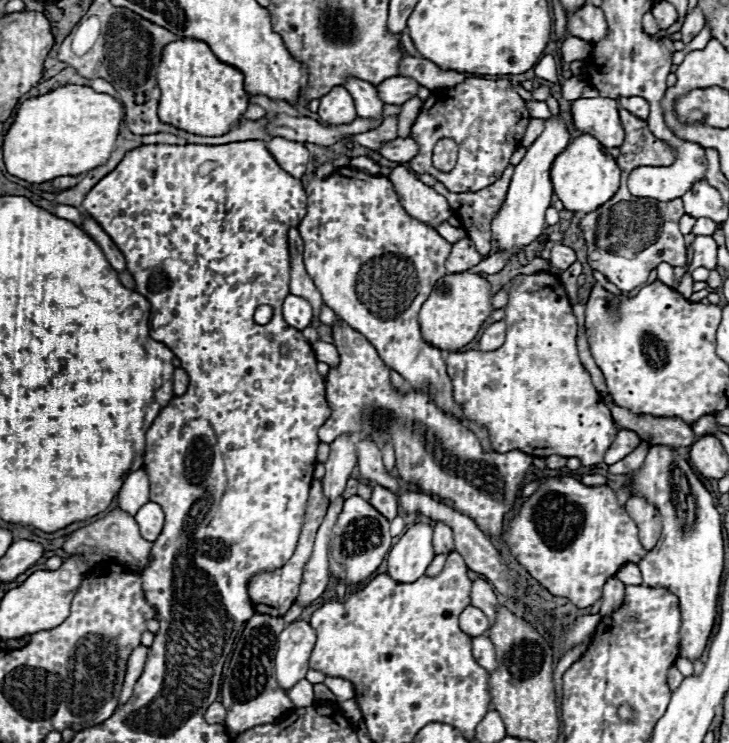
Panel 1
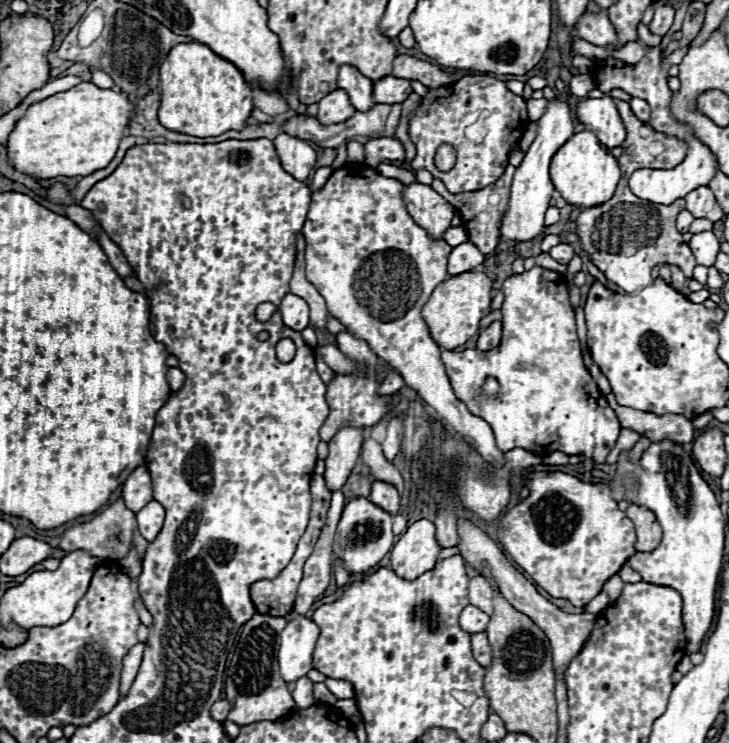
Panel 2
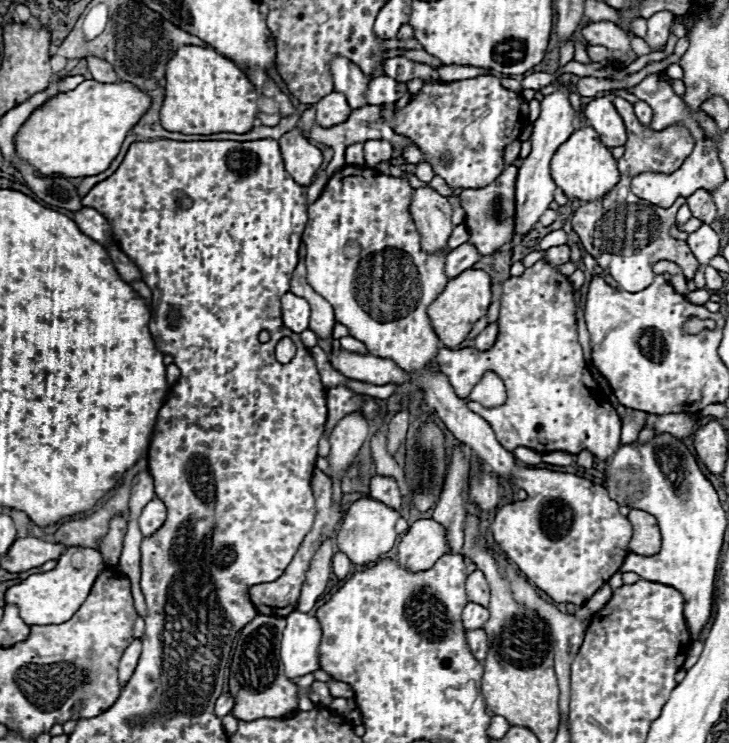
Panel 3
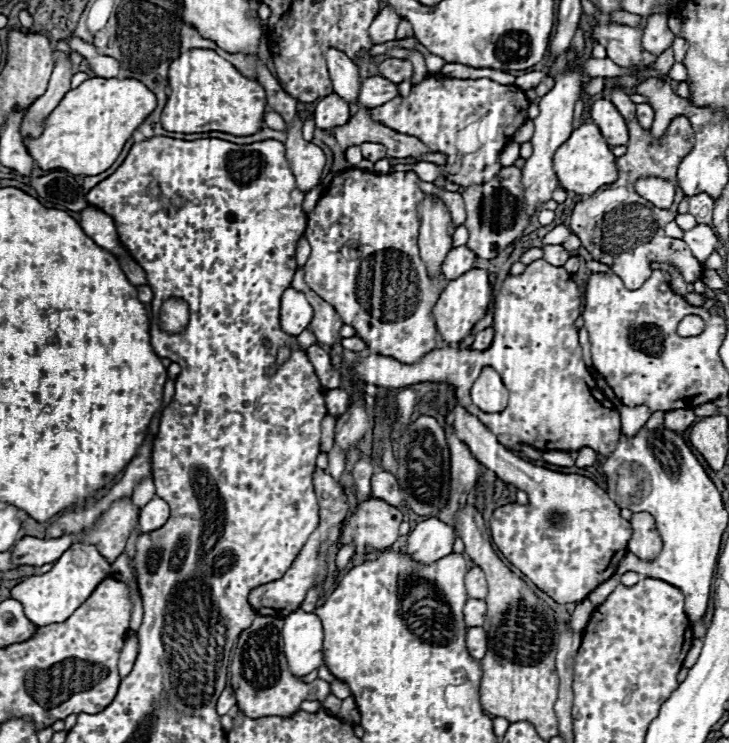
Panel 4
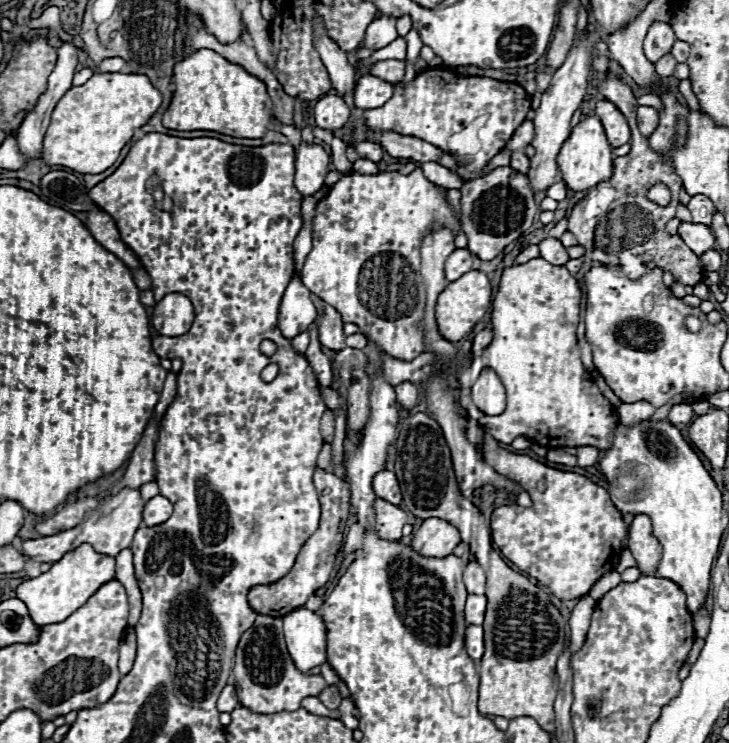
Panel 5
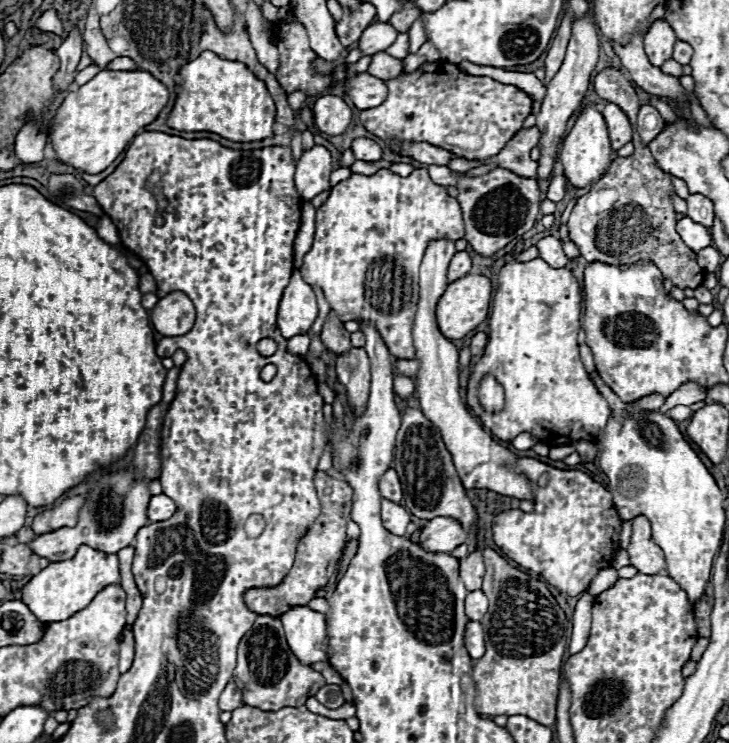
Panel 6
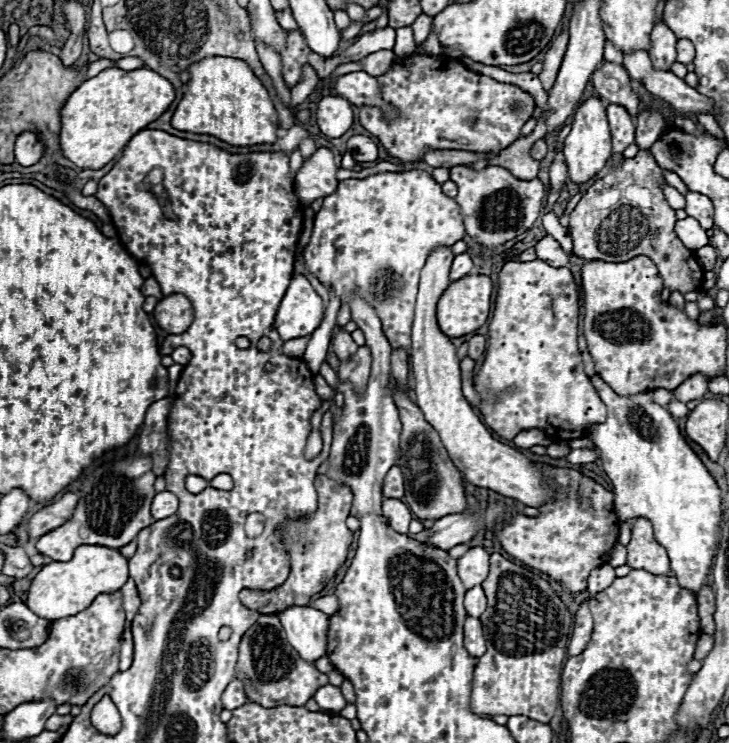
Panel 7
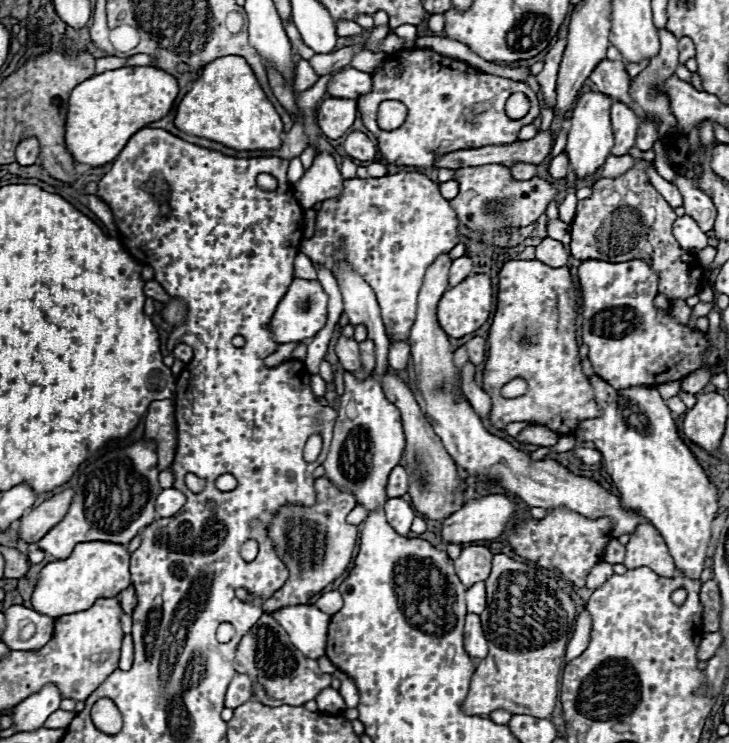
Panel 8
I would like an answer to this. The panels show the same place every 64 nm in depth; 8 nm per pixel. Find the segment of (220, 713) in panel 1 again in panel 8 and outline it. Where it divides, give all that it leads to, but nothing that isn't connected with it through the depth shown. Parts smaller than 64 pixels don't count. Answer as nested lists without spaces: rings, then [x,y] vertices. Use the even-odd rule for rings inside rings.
[[[236,674],[226,690],[226,708],[238,708],[252,698],[252,680],[246,674]]]

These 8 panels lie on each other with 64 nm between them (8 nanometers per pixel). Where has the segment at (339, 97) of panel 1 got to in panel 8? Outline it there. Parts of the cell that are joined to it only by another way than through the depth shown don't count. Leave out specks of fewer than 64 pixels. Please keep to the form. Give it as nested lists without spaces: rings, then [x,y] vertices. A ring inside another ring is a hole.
[[[326,98],[318,108],[318,126],[324,136],[336,140],[344,136],[356,118],[356,102],[346,98]]]

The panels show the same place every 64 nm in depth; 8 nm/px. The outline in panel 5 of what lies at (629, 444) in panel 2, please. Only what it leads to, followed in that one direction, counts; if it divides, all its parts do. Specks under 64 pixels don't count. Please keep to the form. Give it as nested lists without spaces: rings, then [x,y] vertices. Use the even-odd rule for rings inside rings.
[[[636,402],[636,404],[622,404],[618,408],[618,416],[620,416],[620,424],[626,426],[634,426],[642,420],[648,420],[654,414],[654,406],[650,402]]]

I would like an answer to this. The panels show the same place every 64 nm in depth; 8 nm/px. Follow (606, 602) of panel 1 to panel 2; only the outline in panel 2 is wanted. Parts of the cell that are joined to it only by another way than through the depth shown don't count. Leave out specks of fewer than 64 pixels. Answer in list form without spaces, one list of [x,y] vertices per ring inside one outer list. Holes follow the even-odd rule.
[[[614,574],[614,576],[604,584],[602,590],[608,594],[608,606],[614,604],[614,600],[618,600],[618,596],[622,594],[622,588],[624,588],[624,582],[620,580],[618,574]]]

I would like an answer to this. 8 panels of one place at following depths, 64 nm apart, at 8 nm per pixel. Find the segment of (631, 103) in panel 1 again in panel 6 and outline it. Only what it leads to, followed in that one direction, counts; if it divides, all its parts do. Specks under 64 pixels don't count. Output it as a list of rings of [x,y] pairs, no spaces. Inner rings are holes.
[[[642,106],[638,112],[638,134],[644,144],[648,144],[664,128],[664,118],[652,106]]]

